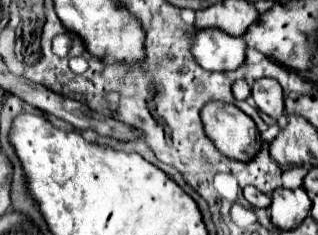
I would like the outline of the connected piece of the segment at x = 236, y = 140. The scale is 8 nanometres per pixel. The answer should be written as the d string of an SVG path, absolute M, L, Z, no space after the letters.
M208 103L202 109L202 125L216 149L234 161L252 161L260 151L262 137L256 123L236 105Z

